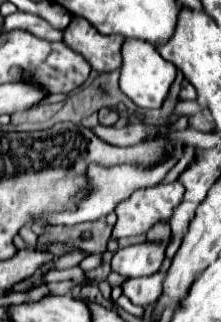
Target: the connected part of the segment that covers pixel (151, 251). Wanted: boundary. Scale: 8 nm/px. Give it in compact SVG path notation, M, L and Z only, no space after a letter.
M172 236L166 242L148 242L146 240L142 244L118 248L118 252L110 260L110 268L128 278L150 276L160 268L162 260L164 260L164 250L170 240L172 240Z

